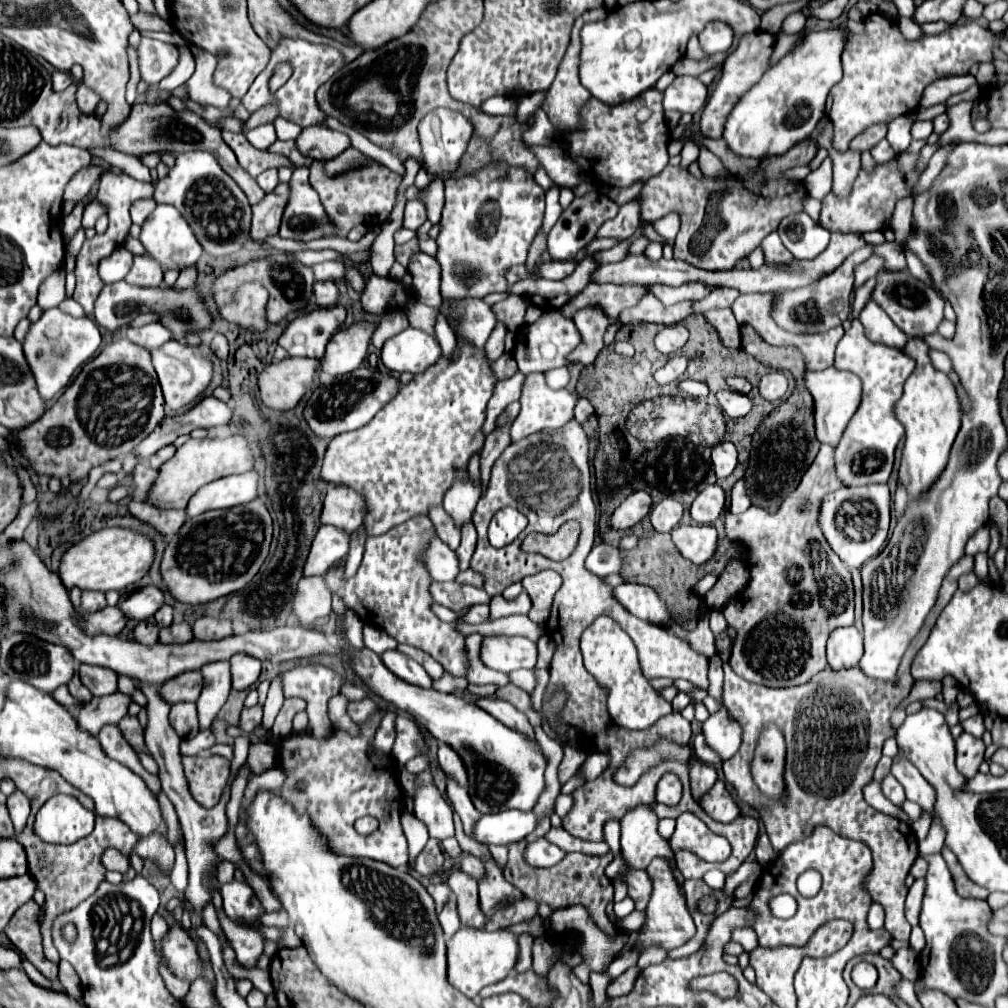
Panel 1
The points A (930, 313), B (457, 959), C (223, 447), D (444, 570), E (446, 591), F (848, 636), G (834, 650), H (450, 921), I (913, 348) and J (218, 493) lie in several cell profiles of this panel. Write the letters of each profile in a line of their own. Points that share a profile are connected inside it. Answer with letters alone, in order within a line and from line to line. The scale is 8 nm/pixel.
A
B
C
D
E
F G
H
I
J

